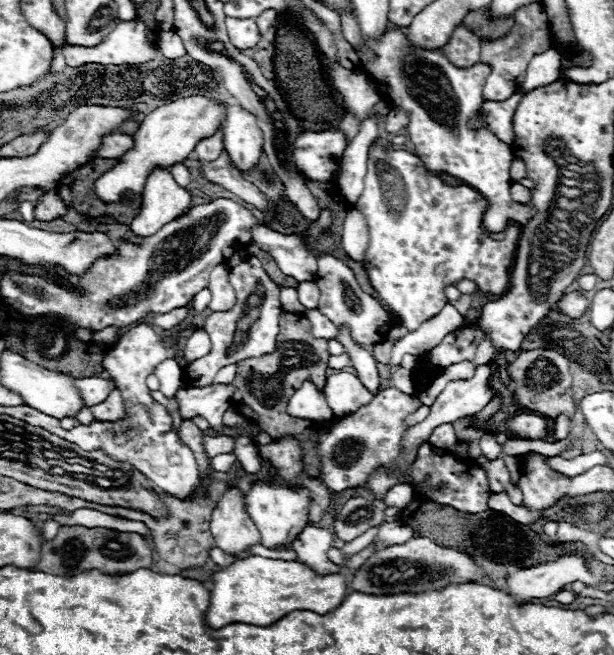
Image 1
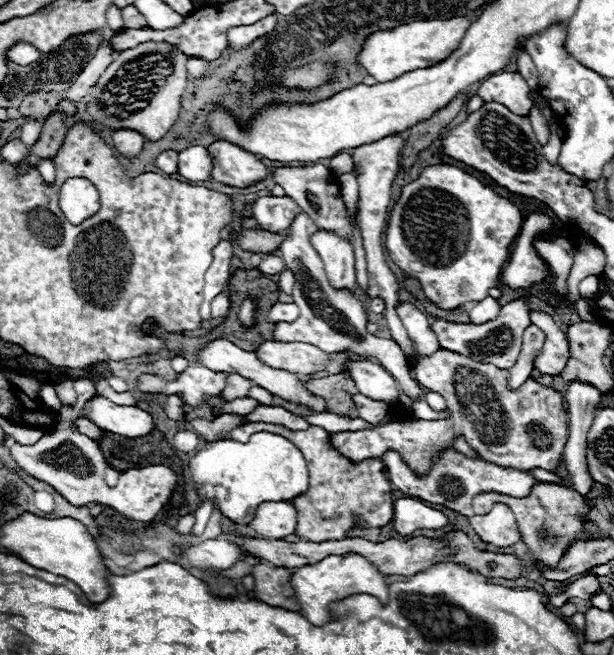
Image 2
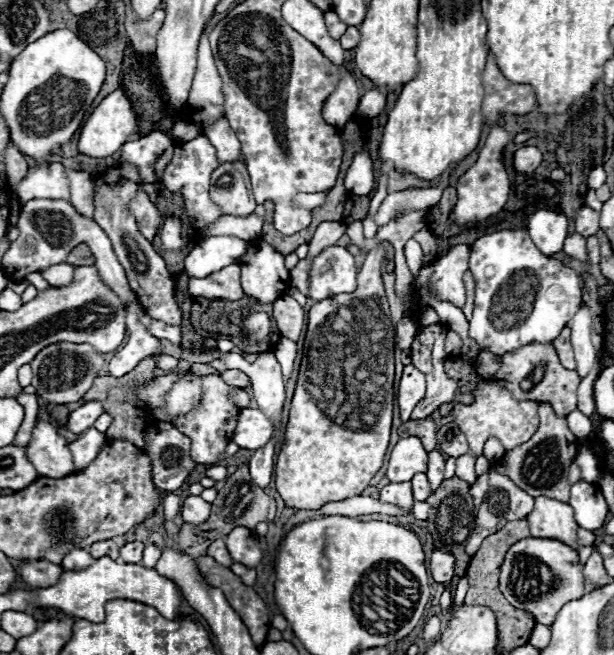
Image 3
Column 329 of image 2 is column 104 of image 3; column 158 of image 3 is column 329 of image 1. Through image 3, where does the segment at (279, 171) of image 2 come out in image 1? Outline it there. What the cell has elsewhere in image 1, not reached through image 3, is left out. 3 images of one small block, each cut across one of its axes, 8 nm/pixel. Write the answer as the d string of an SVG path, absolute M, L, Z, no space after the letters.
M326 254L318 258L318 288L320 288L320 302L318 302L318 310L336 324L336 328L340 326L348 326L354 342L358 344L380 344L386 340L386 334L390 330L390 316L388 312L380 306L380 302L366 294L360 284L354 278L354 272L338 258Z

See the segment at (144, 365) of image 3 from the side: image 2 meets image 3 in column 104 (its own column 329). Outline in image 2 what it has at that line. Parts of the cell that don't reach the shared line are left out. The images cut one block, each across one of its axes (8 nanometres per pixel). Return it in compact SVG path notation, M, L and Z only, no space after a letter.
M348 374L342 376L326 376L326 378L312 378L304 382L306 390L312 392L314 396L320 396L326 400L328 410L338 416L348 416L348 418L358 418L356 406L352 402L352 396L358 394L358 388L354 380L350 380Z

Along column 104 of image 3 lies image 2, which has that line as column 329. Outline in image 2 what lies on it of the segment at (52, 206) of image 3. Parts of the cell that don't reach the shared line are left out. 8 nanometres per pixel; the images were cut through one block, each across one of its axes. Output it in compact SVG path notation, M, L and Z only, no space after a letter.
M316 232L312 240L314 240L314 248L318 248L320 258L324 262L328 282L340 290L356 288L352 244L328 232Z

